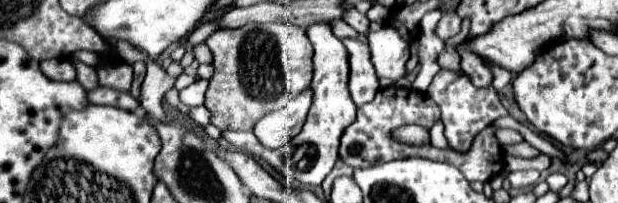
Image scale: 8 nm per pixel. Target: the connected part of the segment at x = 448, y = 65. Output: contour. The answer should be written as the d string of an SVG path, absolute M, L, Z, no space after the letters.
M443 49L439 55L437 55L437 63L443 67L443 69L451 69L451 71L457 71L459 69L459 55L455 49Z

